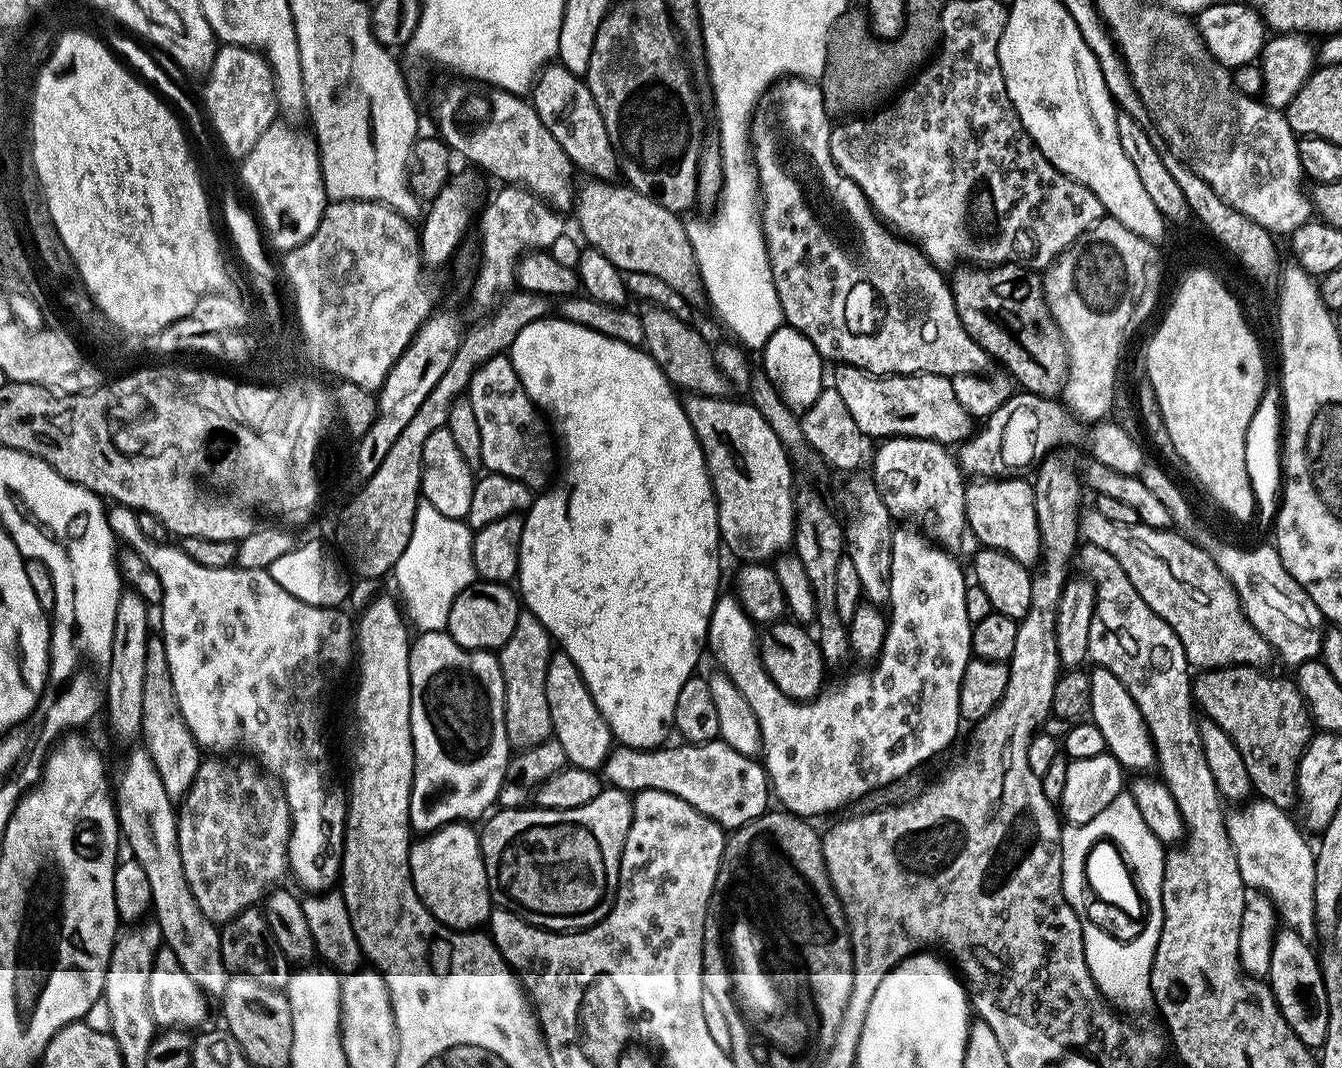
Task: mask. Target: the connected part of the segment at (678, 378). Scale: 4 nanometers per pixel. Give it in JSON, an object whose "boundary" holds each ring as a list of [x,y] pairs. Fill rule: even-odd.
{"boundary":[[[648,306],[645,309],[645,312],[641,311],[639,313],[642,334],[644,335],[642,347],[650,358],[654,358],[654,362],[660,367],[662,374],[666,374],[666,378],[672,383],[672,387],[681,393],[694,396],[727,397],[730,392],[730,386],[726,382],[726,378],[722,378],[722,370],[718,370],[718,366],[714,362],[713,345],[708,344],[707,338],[698,329],[691,328],[693,325],[689,321],[670,314],[670,310],[655,306]]]}

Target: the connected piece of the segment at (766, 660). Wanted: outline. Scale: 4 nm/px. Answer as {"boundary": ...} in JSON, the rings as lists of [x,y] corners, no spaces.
{"boundary":[[[781,622],[767,625],[759,633],[760,661],[766,674],[792,700],[807,702],[816,699],[825,687],[826,669],[817,644],[817,637],[807,632],[807,627],[796,622]]]}

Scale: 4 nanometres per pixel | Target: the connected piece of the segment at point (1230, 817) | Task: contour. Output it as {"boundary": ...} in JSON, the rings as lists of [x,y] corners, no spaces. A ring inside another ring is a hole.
{"boundary":[[[1263,798],[1253,799],[1243,806],[1227,813],[1224,817],[1226,830],[1230,838],[1230,846],[1234,850],[1234,858],[1238,862],[1238,874],[1242,874],[1242,882],[1249,889],[1263,894],[1272,901],[1279,919],[1287,927],[1297,932],[1303,940],[1315,941],[1318,936],[1316,927],[1316,903],[1314,902],[1314,886],[1316,885],[1316,853],[1313,845],[1308,845],[1309,837],[1302,831],[1301,825],[1288,817],[1285,809],[1278,807],[1274,802]]]}

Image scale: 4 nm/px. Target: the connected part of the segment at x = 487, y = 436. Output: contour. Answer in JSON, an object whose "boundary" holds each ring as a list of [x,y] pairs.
{"boundary":[[[501,354],[478,366],[468,383],[466,399],[470,406],[474,406],[478,431],[482,433],[483,467],[489,472],[514,478],[527,488],[547,489],[550,484],[548,475],[552,472],[554,436],[550,431],[549,421],[541,415],[536,403],[526,394],[518,378],[518,370],[514,370],[512,365],[511,355]]]}

